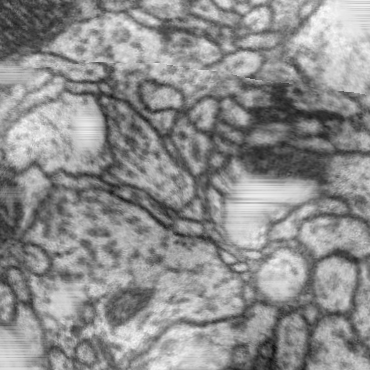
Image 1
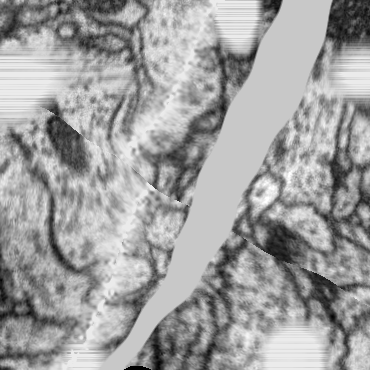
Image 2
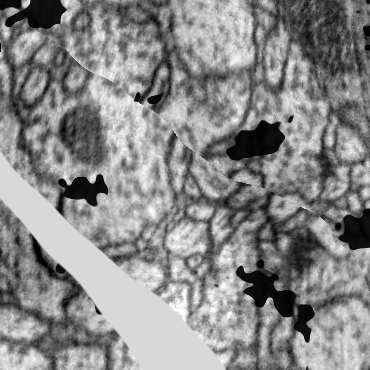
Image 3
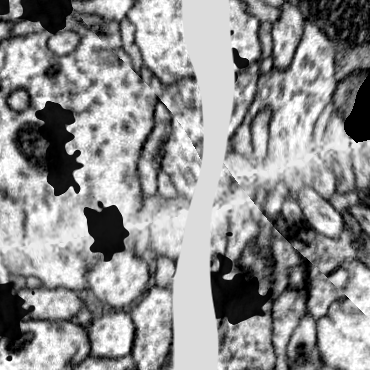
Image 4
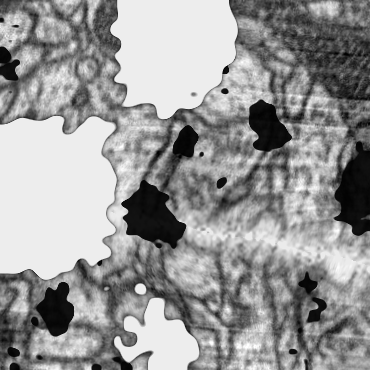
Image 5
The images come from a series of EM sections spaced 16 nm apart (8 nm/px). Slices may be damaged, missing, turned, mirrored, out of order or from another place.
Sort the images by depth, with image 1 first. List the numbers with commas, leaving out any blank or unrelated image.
1, 4, 5, 3, 2

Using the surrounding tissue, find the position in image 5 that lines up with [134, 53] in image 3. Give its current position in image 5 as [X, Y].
[141, 114]

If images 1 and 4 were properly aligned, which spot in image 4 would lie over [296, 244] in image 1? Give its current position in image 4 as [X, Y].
[148, 287]

